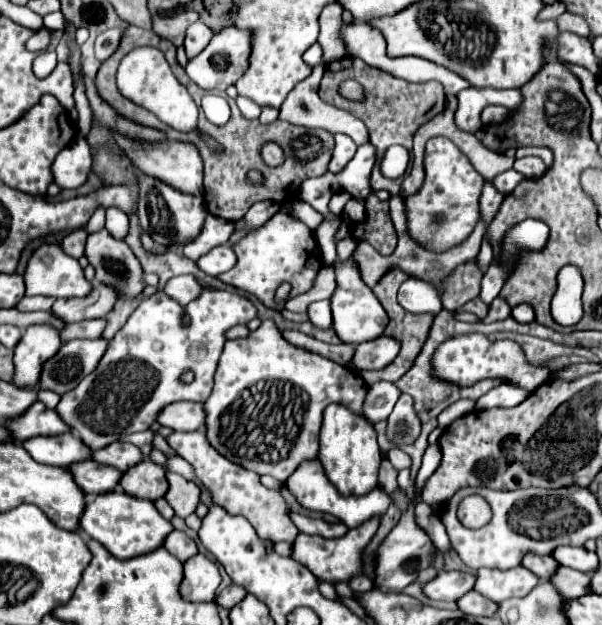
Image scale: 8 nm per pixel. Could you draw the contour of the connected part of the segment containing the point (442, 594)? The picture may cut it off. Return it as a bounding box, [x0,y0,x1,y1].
[423,571,475,601]

